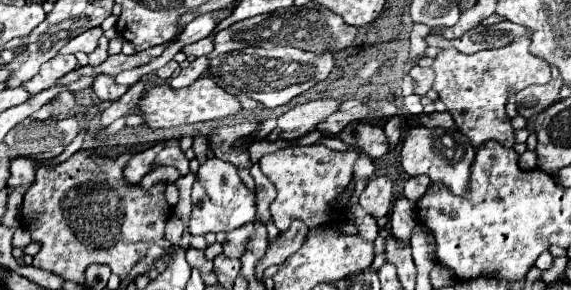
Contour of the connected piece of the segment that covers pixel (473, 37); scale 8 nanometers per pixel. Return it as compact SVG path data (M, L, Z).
M502 21L498 25L478 25L472 31L466 31L460 39L436 39L432 33L426 37L430 47L448 49L454 47L460 53L472 55L482 49L500 49L510 45L518 37L532 37L532 29L524 25L516 25L512 21Z

